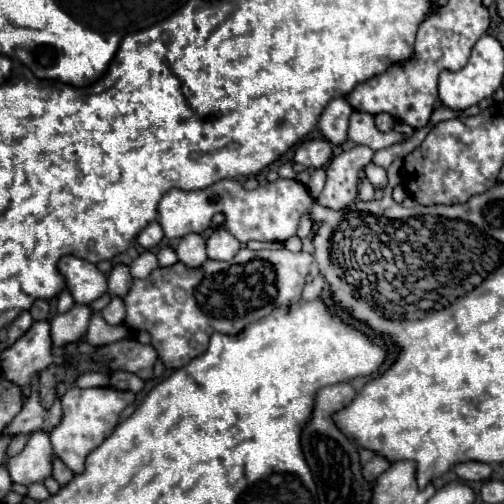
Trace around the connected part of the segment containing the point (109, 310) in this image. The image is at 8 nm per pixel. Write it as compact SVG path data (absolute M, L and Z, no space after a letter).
M112 298L112 302L102 310L102 318L112 326L122 324L124 322L124 302L120 298Z

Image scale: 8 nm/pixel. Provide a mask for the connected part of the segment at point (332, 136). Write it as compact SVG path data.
M334 98L322 112L318 128L332 144L342 146L348 142L348 120L352 112L354 108L344 98Z

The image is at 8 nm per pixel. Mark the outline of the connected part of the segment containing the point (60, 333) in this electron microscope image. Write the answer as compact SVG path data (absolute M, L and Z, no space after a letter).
M74 304L68 312L58 314L50 324L52 324L52 342L54 346L66 346L68 342L76 342L88 328L88 308L86 304Z

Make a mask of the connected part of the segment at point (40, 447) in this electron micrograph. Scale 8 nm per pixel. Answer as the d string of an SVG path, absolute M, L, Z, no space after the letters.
M34 432L20 454L10 458L8 472L16 484L44 482L52 476L54 450L48 432Z

